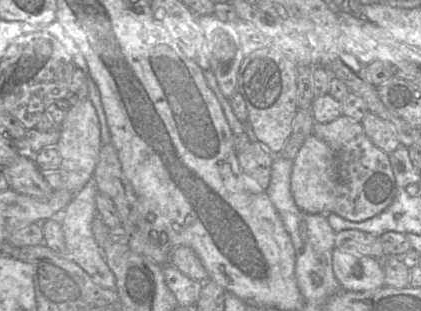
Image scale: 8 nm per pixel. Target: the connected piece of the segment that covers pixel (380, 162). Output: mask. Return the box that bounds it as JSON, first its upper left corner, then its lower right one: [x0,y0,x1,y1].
[313,115,397,222]

